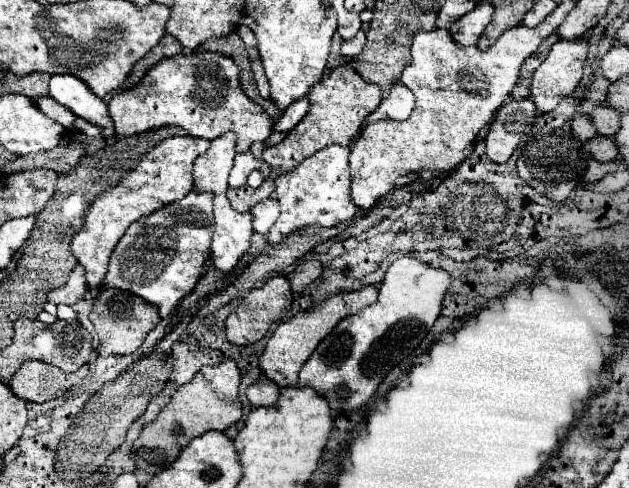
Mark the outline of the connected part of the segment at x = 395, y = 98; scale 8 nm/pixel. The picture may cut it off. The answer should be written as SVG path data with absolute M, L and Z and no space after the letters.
M395 83L391 93L381 101L381 105L367 117L367 123L373 123L373 121L379 121L379 119L407 119L411 109L415 105L415 97L413 93L401 85L401 83Z

